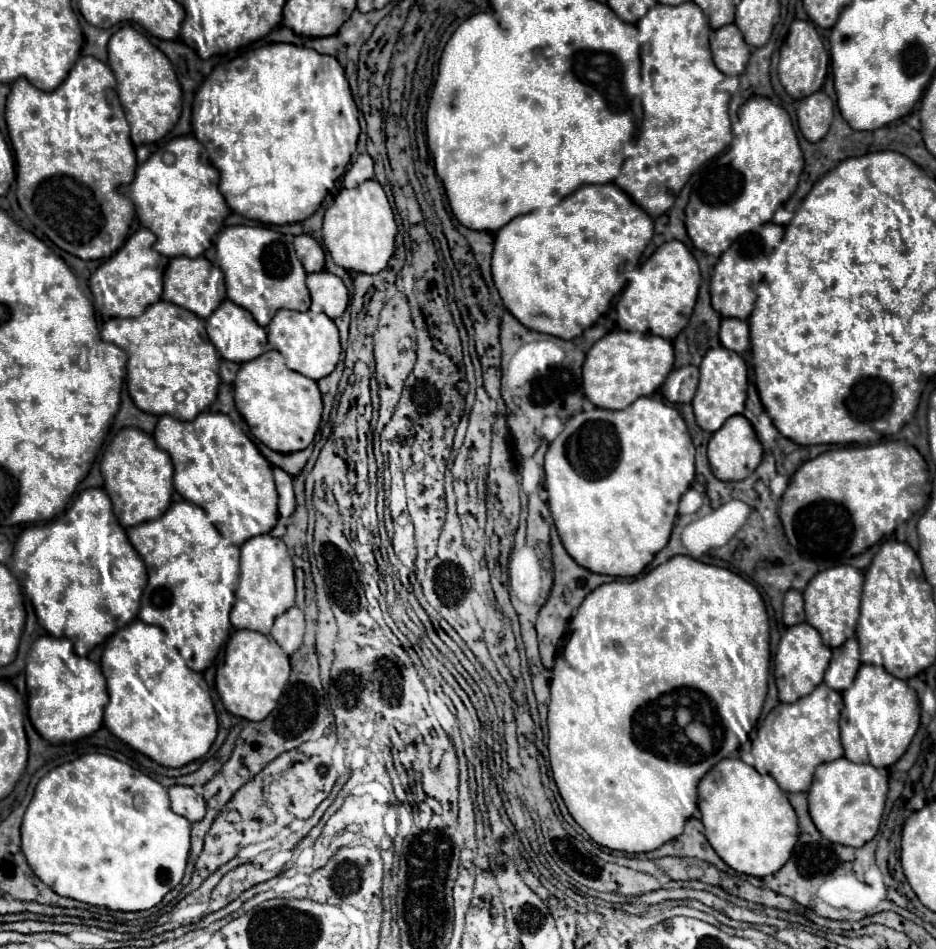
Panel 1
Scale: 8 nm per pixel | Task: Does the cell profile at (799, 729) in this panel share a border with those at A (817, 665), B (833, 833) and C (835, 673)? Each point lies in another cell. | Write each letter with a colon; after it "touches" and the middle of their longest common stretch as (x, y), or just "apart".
A: touches (803, 696)
B: touches (817, 766)
C: touches (831, 688)

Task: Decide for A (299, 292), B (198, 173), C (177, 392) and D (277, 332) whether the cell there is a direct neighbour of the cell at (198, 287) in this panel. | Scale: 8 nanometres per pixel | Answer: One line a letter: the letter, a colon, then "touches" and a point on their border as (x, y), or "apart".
A: touches (223, 279)
B: touches (186, 256)
C: touches (183, 307)
D: apart

